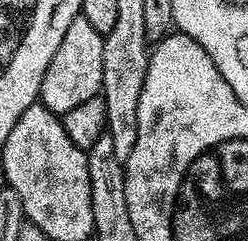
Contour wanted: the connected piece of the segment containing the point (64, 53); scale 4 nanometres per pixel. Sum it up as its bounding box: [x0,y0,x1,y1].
[39,16,105,116]

